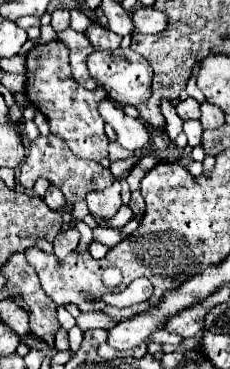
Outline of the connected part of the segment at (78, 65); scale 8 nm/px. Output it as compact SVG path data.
M66 29L66 31L62 31L58 35L58 41L62 41L70 49L70 65L72 65L74 79L82 87L93 90L97 85L94 79L88 77L88 69L86 69L86 59L94 51L90 41L88 41L88 37L84 33L74 31L74 29Z

